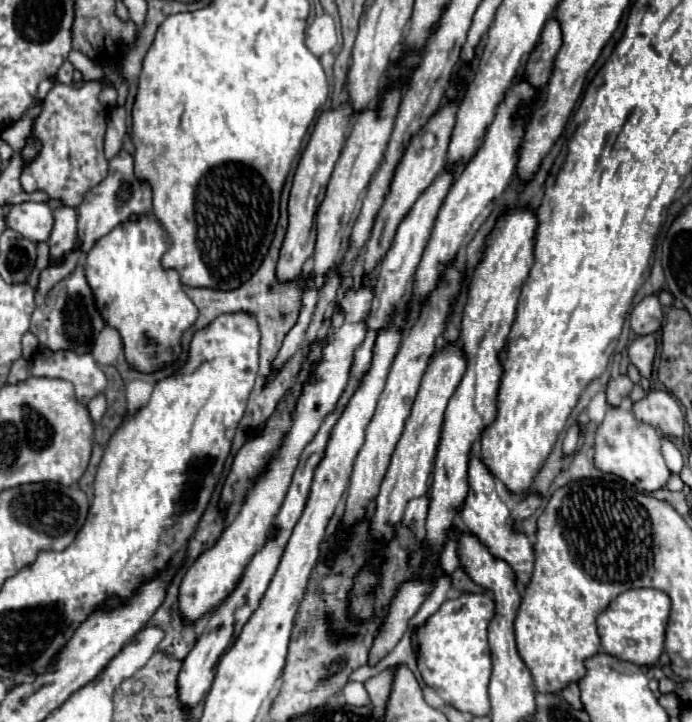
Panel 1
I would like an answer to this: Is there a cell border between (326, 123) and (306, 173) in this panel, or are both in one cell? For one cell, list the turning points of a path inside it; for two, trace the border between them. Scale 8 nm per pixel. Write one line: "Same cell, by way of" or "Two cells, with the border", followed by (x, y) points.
Same cell, by way of (307, 165)

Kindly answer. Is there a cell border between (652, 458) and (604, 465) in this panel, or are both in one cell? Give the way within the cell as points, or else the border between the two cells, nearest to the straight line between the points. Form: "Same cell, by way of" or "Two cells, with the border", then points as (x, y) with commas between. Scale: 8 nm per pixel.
Same cell, by way of (627, 457)

